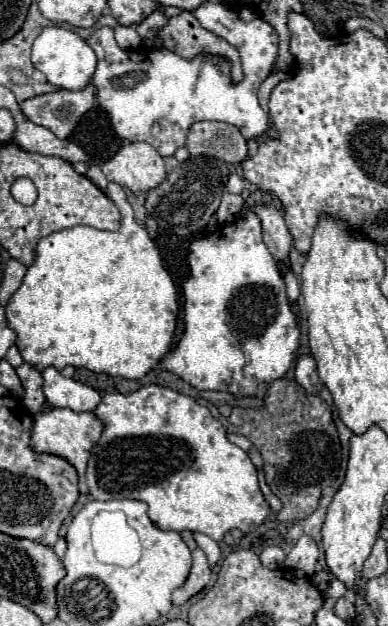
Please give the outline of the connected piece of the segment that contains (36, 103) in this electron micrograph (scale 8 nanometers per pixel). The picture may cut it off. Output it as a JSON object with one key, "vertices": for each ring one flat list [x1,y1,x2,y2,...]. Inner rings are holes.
{"vertices":[[94,87,82,91,58,89,54,93,36,95,20,103,24,117,40,127,48,127,58,139,66,139,78,125,80,117,94,105]]}

